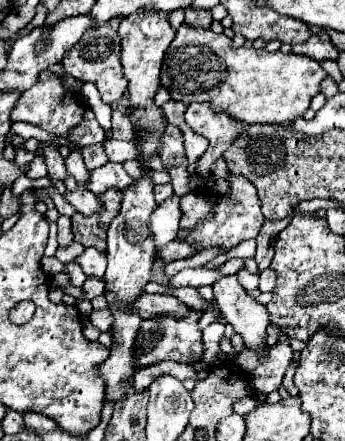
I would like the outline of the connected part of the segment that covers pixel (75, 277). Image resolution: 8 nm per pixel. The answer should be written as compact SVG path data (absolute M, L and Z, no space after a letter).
M70 262L70 264L66 264L66 268L68 268L68 274L70 274L70 284L72 286L82 286L84 280L86 280L86 276L84 276L84 272L80 272L78 264Z

